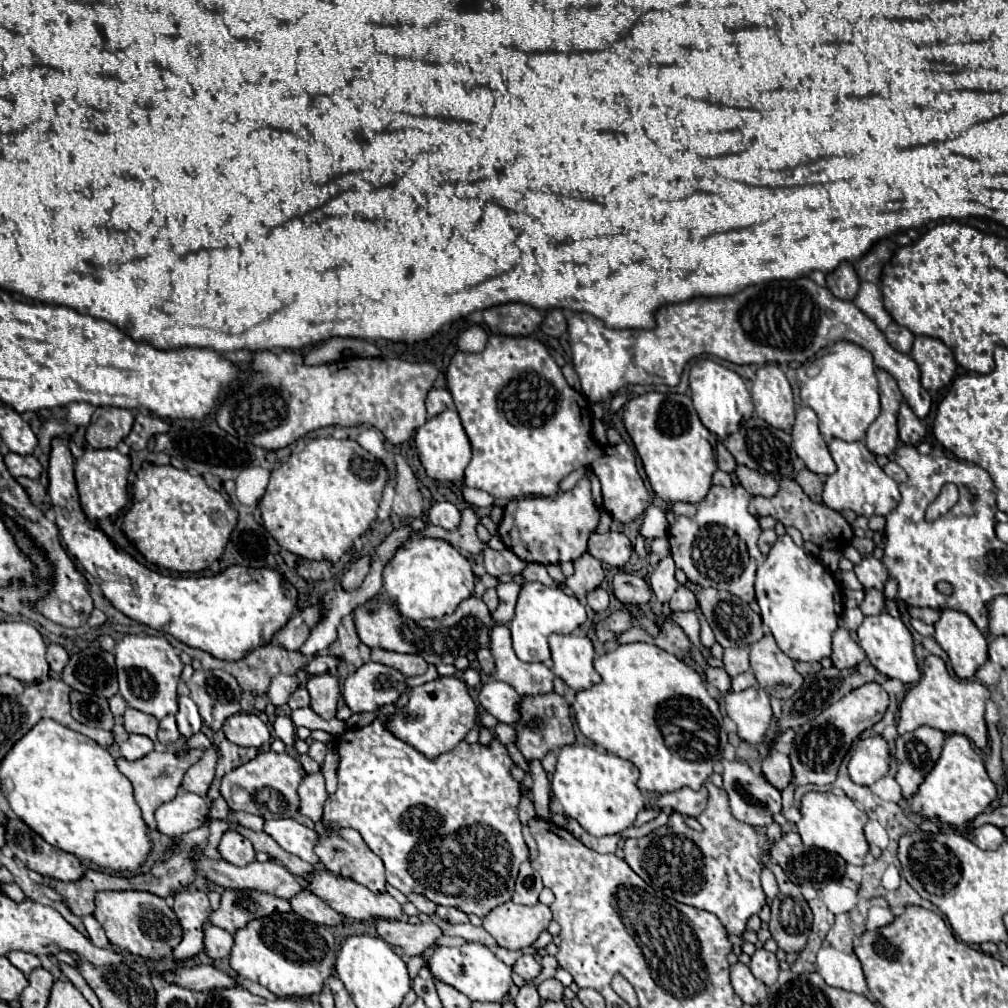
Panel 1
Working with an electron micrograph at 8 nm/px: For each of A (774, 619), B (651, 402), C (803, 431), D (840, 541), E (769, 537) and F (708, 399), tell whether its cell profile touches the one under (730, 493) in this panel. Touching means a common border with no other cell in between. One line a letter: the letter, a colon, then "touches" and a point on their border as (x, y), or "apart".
A: touches (755, 575)
B: touches (705, 496)
C: apart
D: touches (748, 509)
E: touches (758, 546)
F: apart

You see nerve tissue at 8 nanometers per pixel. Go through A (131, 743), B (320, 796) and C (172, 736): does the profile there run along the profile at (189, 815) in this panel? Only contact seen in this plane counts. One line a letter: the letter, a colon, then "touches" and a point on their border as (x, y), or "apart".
A: apart
B: apart
C: apart

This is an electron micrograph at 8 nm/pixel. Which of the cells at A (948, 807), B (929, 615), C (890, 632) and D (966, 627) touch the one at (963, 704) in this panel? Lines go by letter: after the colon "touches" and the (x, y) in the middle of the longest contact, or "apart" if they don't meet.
A: touches (967, 738)
B: apart
C: touches (919, 677)
D: touches (956, 675)

